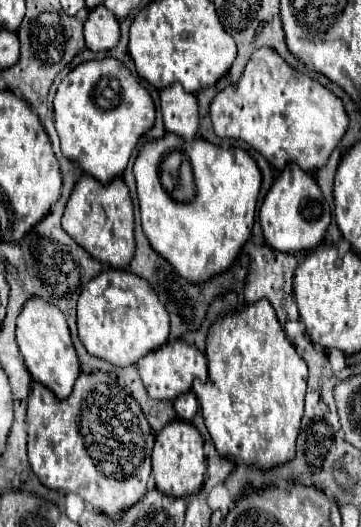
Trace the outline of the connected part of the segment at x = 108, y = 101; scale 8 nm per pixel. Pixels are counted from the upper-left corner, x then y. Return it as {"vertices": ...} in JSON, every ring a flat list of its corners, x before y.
{"vertices":[[117,59,77,65,59,83,53,113,63,155,105,185,123,175,131,151,155,123,155,105,151,95]]}

